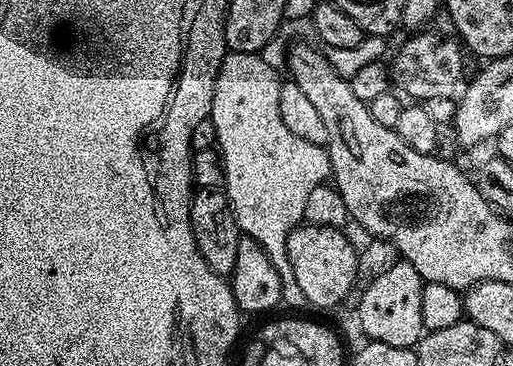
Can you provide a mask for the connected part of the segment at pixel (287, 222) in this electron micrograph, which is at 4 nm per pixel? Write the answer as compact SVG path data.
M228 51L223 56L223 64L215 78L209 118L213 121L217 150L223 159L223 187L240 232L246 238L257 241L257 245L261 245L261 249L269 253L269 261L273 261L283 282L282 302L291 307L306 308L307 298L305 293L301 293L301 285L297 285L297 277L293 277L293 265L289 265L287 242L293 228L304 222L305 201L309 201L309 193L313 193L313 189L324 186L331 179L331 162L326 146L318 147L313 145L313 141L305 141L295 136L286 128L285 121L281 121L281 78L279 79L278 73L263 57L259 53L236 51Z

